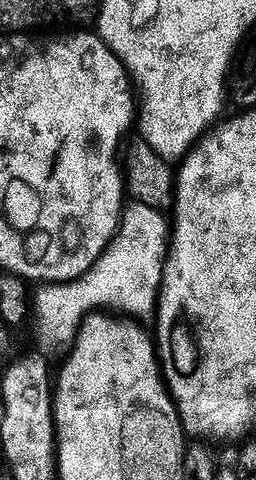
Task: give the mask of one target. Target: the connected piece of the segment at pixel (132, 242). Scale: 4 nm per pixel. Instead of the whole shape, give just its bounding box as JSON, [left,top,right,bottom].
[34,199,162,347]

